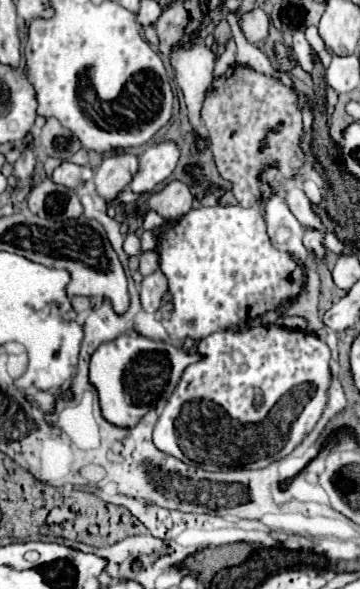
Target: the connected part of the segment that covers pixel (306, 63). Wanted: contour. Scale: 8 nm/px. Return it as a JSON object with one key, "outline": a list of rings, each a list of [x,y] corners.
{"outline":[[[295,32],[295,36],[293,36],[293,52],[295,52],[297,62],[301,64],[301,68],[311,74],[311,70],[315,66],[315,52],[313,52],[313,48],[307,42],[303,32]]]}

